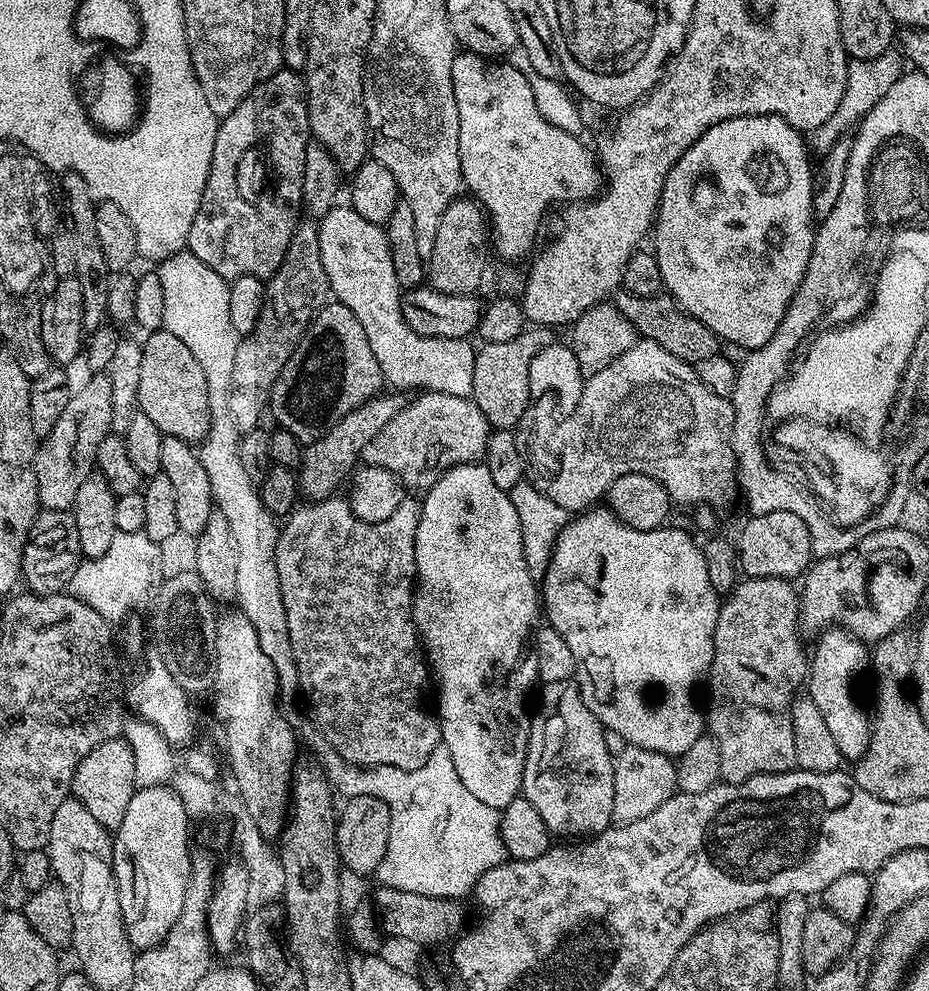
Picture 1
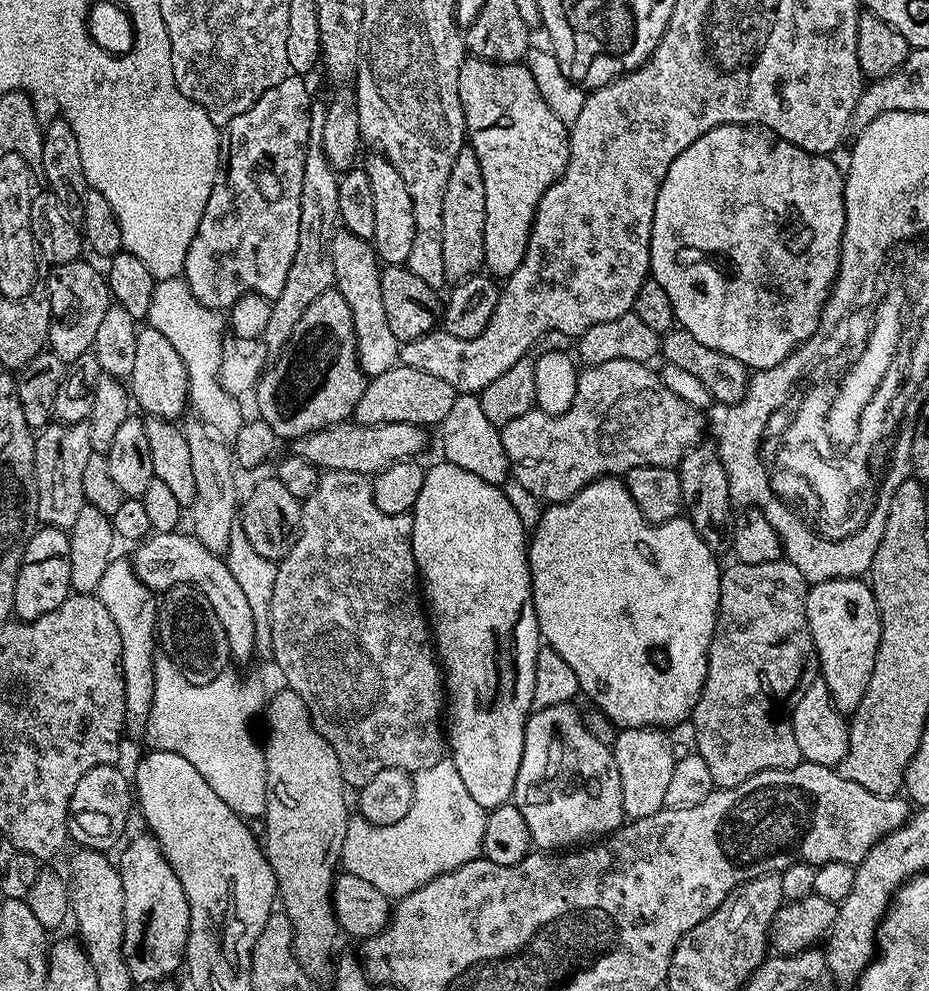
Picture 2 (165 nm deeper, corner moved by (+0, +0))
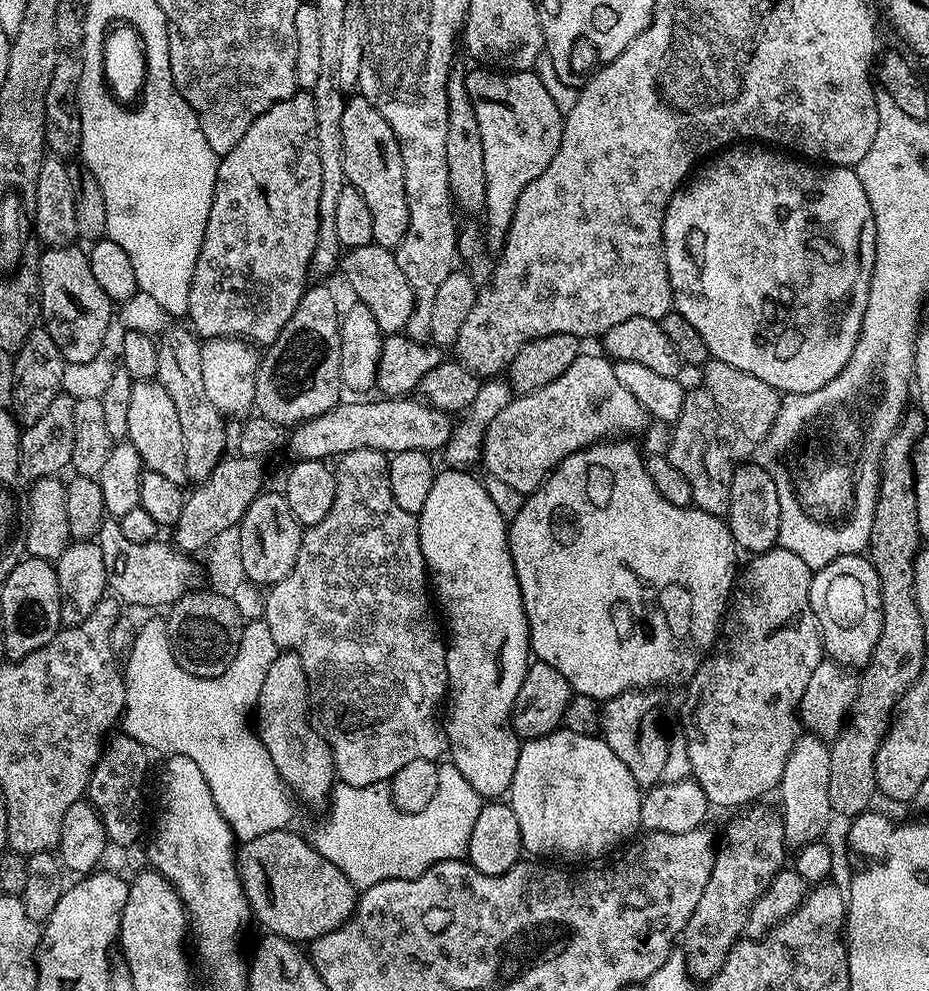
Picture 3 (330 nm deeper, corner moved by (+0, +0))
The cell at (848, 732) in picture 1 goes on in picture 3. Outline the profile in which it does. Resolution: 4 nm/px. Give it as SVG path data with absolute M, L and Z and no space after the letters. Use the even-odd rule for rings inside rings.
M864 554L843 556L815 569L808 597L820 623L820 638L824 641L825 653L837 664L852 670L867 666L872 661L872 651L882 634L884 621L880 579L871 559Z

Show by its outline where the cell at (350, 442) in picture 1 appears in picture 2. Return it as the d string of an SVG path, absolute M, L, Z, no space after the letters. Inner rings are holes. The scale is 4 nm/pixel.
M397 363L395 368L386 370L386 374L378 374L365 383L362 398L358 398L354 420L357 424L369 426L394 422L440 426L448 419L457 395L456 388L450 386L450 382L442 382L442 378L426 374L426 370L414 370L410 366Z

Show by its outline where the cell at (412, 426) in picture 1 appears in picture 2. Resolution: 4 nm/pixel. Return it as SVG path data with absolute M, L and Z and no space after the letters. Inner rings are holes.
M394 422L393 424L342 423L332 424L321 432L311 432L308 436L298 436L291 441L291 451L306 458L324 470L333 472L356 472L369 478L377 472L394 466L397 462L408 462L424 448L425 429L419 424Z

